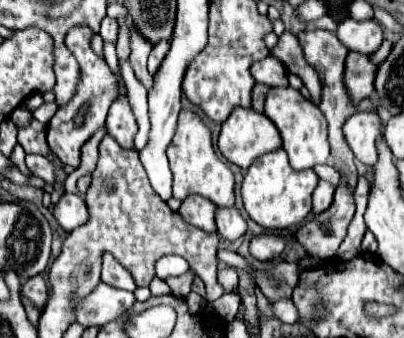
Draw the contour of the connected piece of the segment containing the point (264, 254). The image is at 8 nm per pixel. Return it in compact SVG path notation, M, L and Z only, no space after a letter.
M259 234L251 240L251 256L257 258L259 262L267 262L277 258L283 250L285 250L287 242L283 236L275 236L275 234Z

